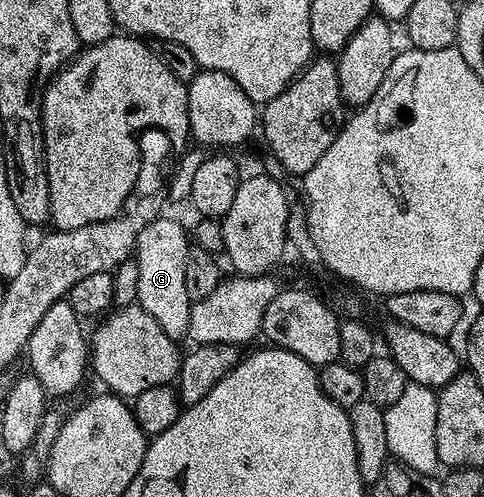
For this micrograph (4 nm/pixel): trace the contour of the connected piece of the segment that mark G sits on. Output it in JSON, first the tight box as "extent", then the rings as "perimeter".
{"extent":[134,216,192,340],"perimeter":[[[159,216],[146,224],[137,238],[134,260],[138,264],[138,296],[136,302],[154,320],[166,336],[177,340],[188,338],[192,301],[186,294],[185,273],[190,251],[190,234],[180,222]]]}

